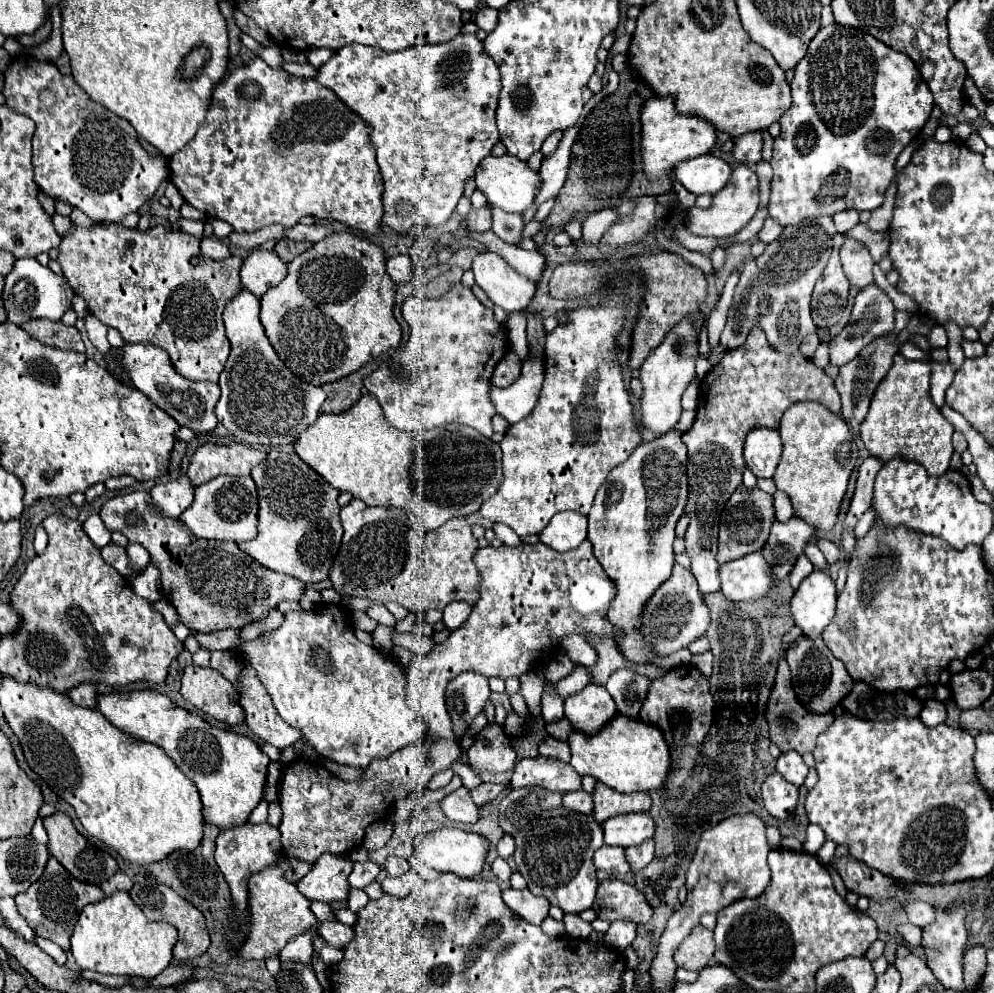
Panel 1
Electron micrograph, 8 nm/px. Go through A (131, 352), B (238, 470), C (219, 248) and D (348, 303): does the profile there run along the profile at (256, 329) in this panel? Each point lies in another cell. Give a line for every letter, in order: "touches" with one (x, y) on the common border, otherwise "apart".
A: touches (216, 402)
B: touches (242, 442)
C: apart
D: touches (277, 352)

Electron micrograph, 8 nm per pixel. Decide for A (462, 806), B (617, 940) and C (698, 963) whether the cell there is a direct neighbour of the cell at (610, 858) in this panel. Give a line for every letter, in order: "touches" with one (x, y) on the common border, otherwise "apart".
A: apart
B: apart
C: apart

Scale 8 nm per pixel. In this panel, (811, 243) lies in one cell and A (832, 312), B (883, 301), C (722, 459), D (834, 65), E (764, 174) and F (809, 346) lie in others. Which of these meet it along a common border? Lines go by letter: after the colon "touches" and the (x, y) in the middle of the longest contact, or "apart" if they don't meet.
A: touches (818, 280)
B: apart
C: touches (767, 342)
D: touches (809, 218)
E: apart
F: touches (803, 338)

